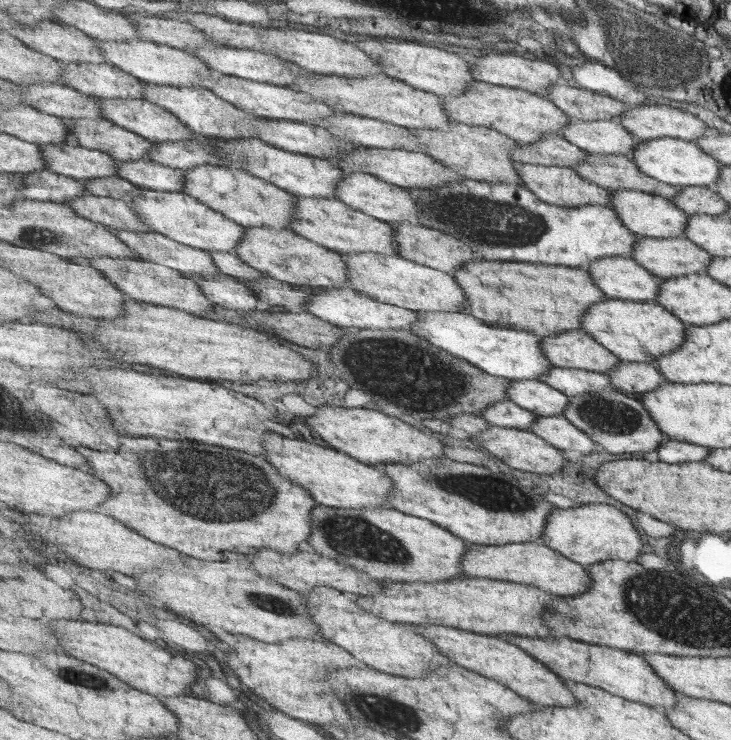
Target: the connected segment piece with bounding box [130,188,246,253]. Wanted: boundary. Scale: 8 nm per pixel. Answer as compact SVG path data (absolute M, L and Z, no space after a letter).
M140 188L132 192L131 196L133 196L130 201L131 206L153 232L167 235L184 245L206 251L235 253L239 243L245 238L246 227L185 192L163 192Z

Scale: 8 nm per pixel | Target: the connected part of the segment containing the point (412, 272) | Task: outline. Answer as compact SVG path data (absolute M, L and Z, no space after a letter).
M380 253L342 254L349 270L350 288L365 293L378 302L390 303L417 312L459 312L464 310L467 296L451 274L411 262L399 255Z

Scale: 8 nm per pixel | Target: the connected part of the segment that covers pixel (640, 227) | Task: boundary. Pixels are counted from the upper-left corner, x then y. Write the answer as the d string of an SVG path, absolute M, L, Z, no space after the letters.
M613 190L611 208L619 213L625 226L628 226L634 233L637 233L639 236L651 238L682 238L689 217L687 213L684 213L669 199L638 190Z

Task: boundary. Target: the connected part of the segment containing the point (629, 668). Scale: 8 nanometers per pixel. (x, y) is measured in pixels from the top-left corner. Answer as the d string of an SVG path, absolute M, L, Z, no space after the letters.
M501 634L500 636L510 643L520 646L529 654L532 654L536 659L539 659L543 664L546 664L552 671L555 671L560 677L566 680L573 680L575 682L582 682L589 686L596 686L611 694L619 695L620 697L631 699L635 702L640 702L654 708L670 708L678 701L677 692L651 668L651 663L648 663L641 655L617 649L611 646L603 646L595 643L587 643L585 641L578 641L571 637L556 637L554 640L550 638L531 638L530 636L519 636L518 634Z

